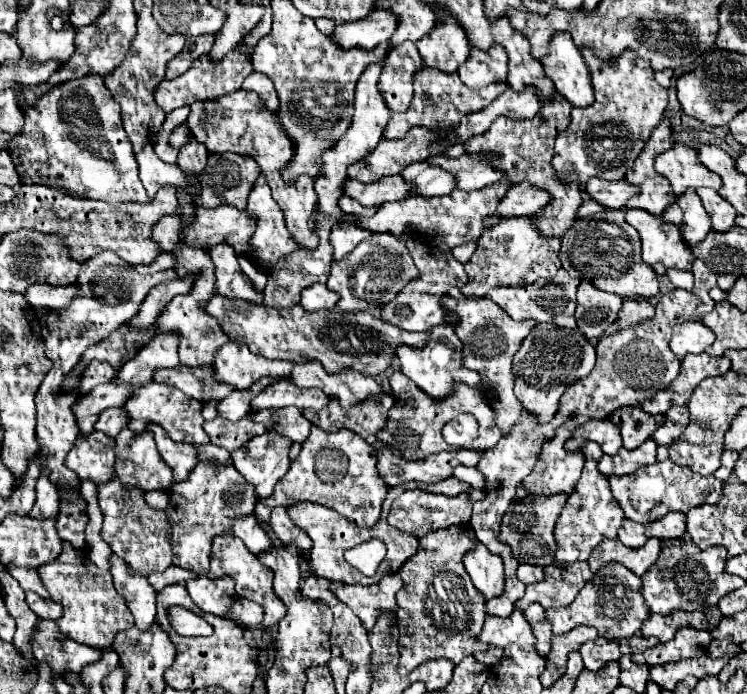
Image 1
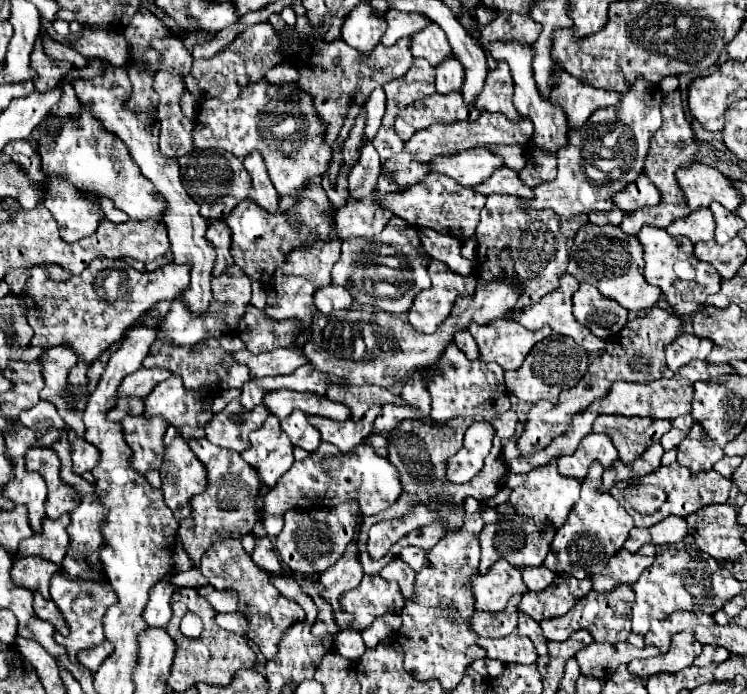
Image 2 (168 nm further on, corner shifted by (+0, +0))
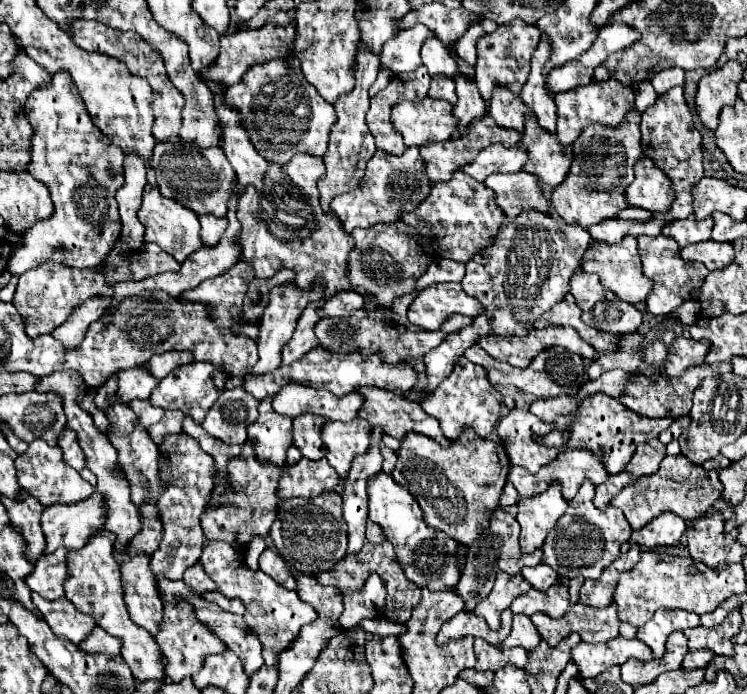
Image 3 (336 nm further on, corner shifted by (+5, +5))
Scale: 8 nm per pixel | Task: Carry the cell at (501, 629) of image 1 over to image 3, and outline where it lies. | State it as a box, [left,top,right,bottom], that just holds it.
[475,638,527,670]

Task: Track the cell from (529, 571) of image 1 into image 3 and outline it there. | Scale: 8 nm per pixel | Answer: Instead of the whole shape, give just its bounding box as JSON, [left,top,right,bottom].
[521,564,559,590]

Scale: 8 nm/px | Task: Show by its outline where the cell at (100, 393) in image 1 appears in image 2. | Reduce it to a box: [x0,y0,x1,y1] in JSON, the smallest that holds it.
[118,367,172,397]

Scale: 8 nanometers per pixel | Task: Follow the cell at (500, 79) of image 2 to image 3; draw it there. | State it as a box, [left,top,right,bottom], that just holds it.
[487,86,529,132]

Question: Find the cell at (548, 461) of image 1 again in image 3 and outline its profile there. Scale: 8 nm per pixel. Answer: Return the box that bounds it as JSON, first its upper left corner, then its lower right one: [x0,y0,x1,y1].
[517,482,569,554]

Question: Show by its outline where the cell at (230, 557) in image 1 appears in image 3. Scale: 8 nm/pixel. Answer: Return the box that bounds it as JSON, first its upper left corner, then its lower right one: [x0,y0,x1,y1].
[199,542,317,666]

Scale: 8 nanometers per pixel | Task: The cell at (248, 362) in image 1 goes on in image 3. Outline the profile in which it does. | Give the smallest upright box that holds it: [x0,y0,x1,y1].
[281,300,323,366]

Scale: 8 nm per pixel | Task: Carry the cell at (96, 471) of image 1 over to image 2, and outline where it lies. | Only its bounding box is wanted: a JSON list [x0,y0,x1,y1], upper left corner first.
[68,435,100,475]

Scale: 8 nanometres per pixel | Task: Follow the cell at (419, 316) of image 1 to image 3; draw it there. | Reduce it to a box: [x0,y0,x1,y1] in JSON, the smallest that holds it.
[407,282,485,330]

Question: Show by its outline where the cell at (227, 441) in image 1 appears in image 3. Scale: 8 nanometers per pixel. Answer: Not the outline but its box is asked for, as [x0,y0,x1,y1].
[201,390,249,444]

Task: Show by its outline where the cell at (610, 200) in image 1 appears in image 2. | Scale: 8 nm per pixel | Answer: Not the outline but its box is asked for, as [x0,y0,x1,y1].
[612,175,660,211]

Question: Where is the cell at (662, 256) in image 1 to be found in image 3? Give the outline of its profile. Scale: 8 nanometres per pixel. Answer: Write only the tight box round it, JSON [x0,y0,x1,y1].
[637,234,709,316]

